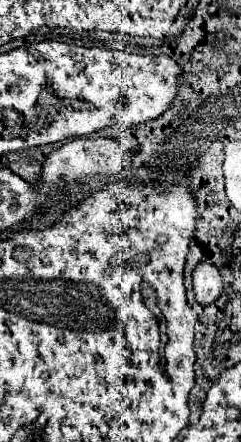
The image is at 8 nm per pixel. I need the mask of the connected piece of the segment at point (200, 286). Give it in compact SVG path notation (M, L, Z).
M201 262L193 272L193 286L195 286L195 296L199 304L213 304L223 290L219 268L213 264Z

